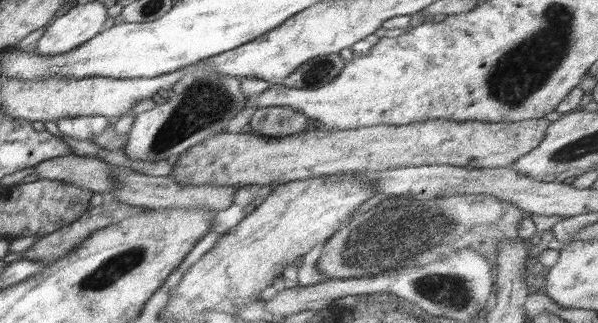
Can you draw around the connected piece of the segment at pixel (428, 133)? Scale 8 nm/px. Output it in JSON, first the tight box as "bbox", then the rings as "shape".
{"bbox":[169,118,551,186],"shape":[[[544,118],[539,119],[527,119],[523,121],[515,121],[513,123],[509,122],[480,122],[480,121],[470,121],[470,122],[457,122],[451,120],[431,120],[427,119],[425,121],[419,121],[407,125],[372,125],[371,127],[357,128],[357,129],[326,129],[322,127],[318,128],[309,128],[308,131],[303,131],[299,134],[293,134],[284,138],[278,137],[265,137],[253,133],[231,133],[226,129],[221,133],[216,133],[215,135],[209,136],[207,139],[201,140],[199,143],[196,143],[193,147],[186,149],[184,152],[181,152],[178,155],[178,158],[173,159],[172,163],[174,164],[174,172],[169,176],[172,177],[177,183],[182,183],[183,185],[195,185],[203,186],[206,183],[210,183],[211,186],[251,186],[253,183],[256,183],[257,186],[269,186],[271,183],[280,182],[290,182],[295,180],[304,180],[307,178],[319,177],[319,176],[333,176],[335,174],[345,174],[349,171],[385,171],[389,169],[395,169],[399,167],[407,166],[428,166],[435,164],[447,164],[452,166],[461,166],[461,167],[471,167],[471,168],[503,168],[511,167],[514,161],[517,161],[520,157],[527,155],[532,149],[535,149],[541,140],[543,139],[546,129],[549,127],[551,122]]]}

